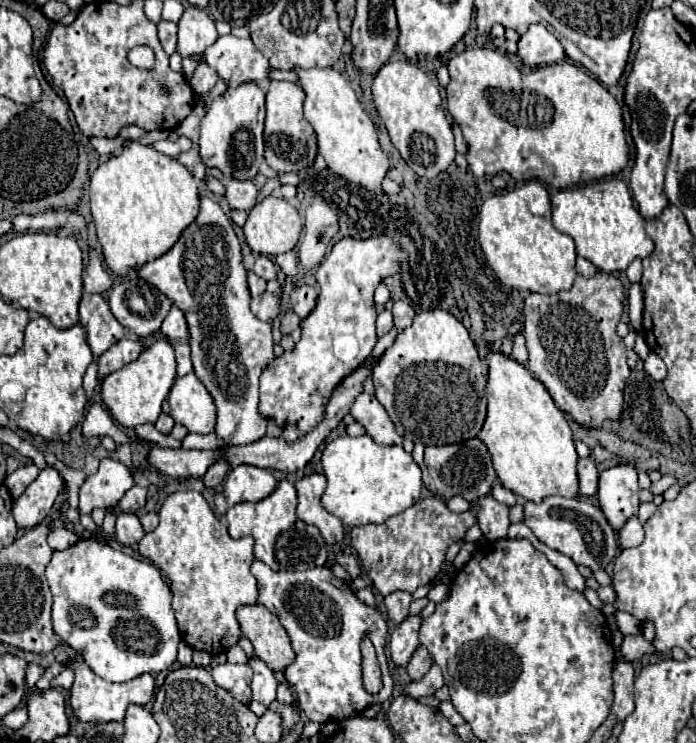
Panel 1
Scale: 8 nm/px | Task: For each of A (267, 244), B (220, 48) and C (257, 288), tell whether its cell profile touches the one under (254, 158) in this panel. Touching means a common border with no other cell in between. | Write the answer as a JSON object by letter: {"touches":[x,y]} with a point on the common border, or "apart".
{"A":"apart","B":{"touches":[247,82]},"C":"apart"}

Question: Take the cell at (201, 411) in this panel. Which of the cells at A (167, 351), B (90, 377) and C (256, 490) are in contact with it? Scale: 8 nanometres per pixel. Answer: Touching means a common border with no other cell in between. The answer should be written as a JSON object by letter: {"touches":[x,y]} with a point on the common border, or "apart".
{"A":{"touches":[171,388]},"B":"apart","C":"apart"}

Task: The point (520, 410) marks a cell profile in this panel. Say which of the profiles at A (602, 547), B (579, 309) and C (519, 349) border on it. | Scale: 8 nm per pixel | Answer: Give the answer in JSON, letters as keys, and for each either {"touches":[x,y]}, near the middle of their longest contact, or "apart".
{"A":{"touches":[549,496]},"B":{"touches":[551,396]},"C":{"touches":[518,362]}}

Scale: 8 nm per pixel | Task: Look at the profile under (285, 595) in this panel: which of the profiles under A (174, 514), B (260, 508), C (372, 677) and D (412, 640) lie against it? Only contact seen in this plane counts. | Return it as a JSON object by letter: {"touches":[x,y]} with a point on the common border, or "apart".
{"A":{"touches":[256,581]},"B":{"touches":[289,570]},"C":{"touches":[361,666]},"D":{"touches":[387,645]}}

